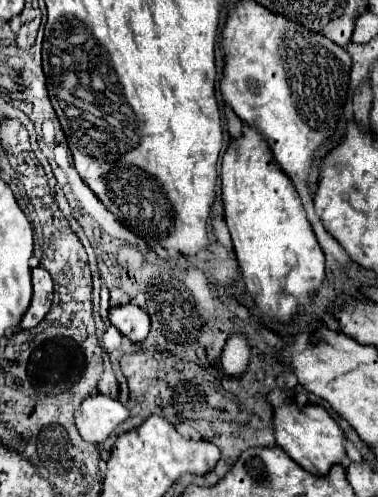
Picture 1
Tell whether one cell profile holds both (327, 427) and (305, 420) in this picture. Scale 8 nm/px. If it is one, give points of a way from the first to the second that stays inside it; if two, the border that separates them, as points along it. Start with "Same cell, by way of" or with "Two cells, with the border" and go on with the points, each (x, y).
Same cell, by way of (325, 427)

